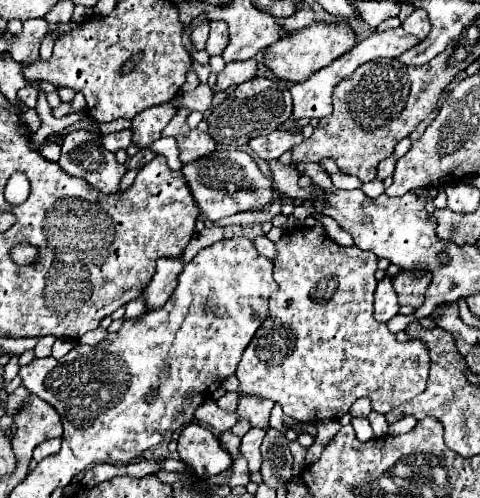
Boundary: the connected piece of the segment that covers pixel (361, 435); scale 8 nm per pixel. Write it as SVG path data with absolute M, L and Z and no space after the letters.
M352 417L352 427L354 427L356 437L358 437L360 441L370 441L370 439L374 437L372 427L370 427L370 423L368 423L366 417Z

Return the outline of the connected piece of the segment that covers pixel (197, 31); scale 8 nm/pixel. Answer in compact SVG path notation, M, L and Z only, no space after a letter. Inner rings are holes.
M200 23L192 29L192 45L194 49L204 49L208 39L208 23Z

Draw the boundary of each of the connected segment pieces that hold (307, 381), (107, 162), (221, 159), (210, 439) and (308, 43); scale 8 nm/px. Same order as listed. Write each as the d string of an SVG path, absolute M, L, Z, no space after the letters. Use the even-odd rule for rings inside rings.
M316 215L314 219L314 227L302 225L288 229L282 239L276 241L278 255L272 263L278 291L270 295L268 317L252 337L236 369L240 393L272 399L274 403L280 403L286 415L300 423L316 423L316 417L318 421L338 421L360 397L368 397L374 411L388 413L426 389L430 369L428 349L422 341L396 341L388 327L372 317L378 257L356 249L354 245L342 247L334 243L320 219Z
M74 131L62 141L62 153L60 153L58 165L60 165L60 169L64 169L64 173L88 181L94 189L98 189L106 195L120 191L120 179L126 173L126 169L116 163L114 153L110 153L108 149L102 147L100 135L92 135L88 131Z
M216 149L216 153L210 153L206 157L200 157L198 161L182 165L182 177L186 185L190 187L190 193L198 205L198 209L206 215L210 221L220 221L224 217L230 217L240 211L248 209L262 209L268 207L274 193L270 189L272 181L260 173L254 159L242 151L222 151Z
M186 425L178 439L178 455L200 479L224 473L232 465L230 453L206 427Z
M312 23L292 35L282 35L276 43L268 45L264 51L264 65L284 81L302 83L316 71L328 67L334 59L342 57L354 47L354 33L346 23L340 25L326 25L326 23Z

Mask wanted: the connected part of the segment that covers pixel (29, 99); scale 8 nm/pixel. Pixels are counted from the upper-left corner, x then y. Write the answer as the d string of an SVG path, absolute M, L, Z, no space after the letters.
M26 83L26 87L24 87L24 89L20 89L18 97L20 97L20 101L24 101L28 107L36 107L36 101L38 101L38 91L36 91L30 83Z

